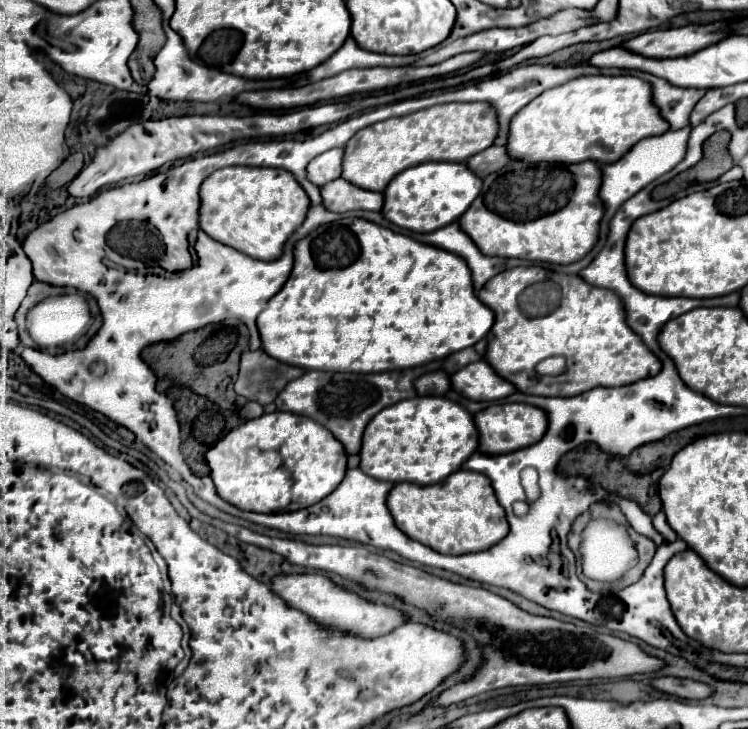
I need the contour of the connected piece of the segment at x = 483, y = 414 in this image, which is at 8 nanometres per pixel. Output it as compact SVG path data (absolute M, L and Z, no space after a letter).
M493 404L475 414L475 424L479 430L479 450L485 454L505 454L517 448L527 448L545 436L549 418L547 412L529 404Z

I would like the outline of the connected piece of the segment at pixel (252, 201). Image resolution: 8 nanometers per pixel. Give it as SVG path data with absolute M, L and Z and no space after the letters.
M229 166L215 170L201 184L199 226L213 240L219 240L257 260L281 256L285 240L303 224L309 198L295 176L277 168Z

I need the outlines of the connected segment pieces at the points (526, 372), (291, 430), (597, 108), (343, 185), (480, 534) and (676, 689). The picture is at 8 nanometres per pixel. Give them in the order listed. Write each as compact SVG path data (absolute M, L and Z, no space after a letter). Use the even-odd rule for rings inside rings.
M519 266L519 268L511 268L493 276L493 280L489 280L489 284L485 284L479 290L479 300L495 312L495 326L491 328L487 336L487 342L489 342L487 362L495 368L499 376L515 384L517 390L525 394L535 394L535 396L577 396L597 386L625 386L643 378L651 378L657 372L661 372L661 360L643 344L637 332L633 332L629 324L625 324L625 308L621 300L609 290L587 286L579 276L573 276L573 278L567 276L559 282L563 296L561 296L559 308L553 314L543 316L543 318L525 318L519 312L517 296L523 288L541 280L557 282L557 274L553 274L551 270L543 266ZM551 356L563 356L567 360L565 372L559 376L539 376L535 372L535 366L541 360L551 358Z
M289 412L263 414L231 430L207 452L211 478L223 500L253 512L301 510L323 500L347 472L347 452L315 420Z
M579 76L561 88L545 90L537 100L529 102L511 120L509 154L525 162L561 162L577 164L593 160L611 164L625 156L633 144L643 138L669 130L653 104L649 82L635 76Z
M343 178L333 180L321 188L323 206L331 212L349 212L349 210L375 210L383 206L383 194L359 188Z
M457 470L433 486L417 486L411 482L395 484L387 496L387 506L401 532L441 554L487 550L509 532L505 510L497 502L489 478L471 470Z
M669 676L653 680L653 686L661 692L667 692L667 694L673 694L679 698L687 698L687 700L705 700L705 698L715 694L715 690L709 684L695 682L695 680L669 678Z

